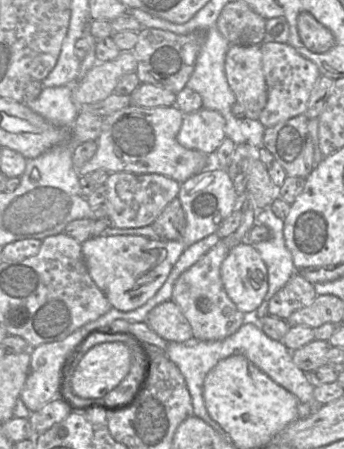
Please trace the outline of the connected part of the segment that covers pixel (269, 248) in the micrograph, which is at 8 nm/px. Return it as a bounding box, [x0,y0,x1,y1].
[251,209,296,319]

